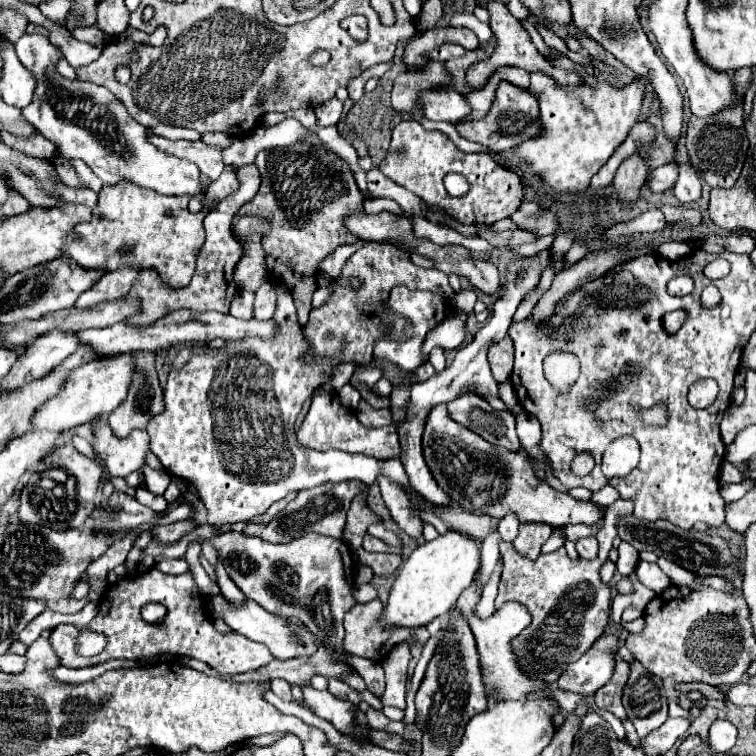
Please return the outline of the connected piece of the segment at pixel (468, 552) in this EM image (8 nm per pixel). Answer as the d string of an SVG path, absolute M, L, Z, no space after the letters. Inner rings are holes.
M449 530L431 542L423 542L413 550L413 554L403 562L395 584L389 594L389 602L383 610L385 626L405 626L417 628L427 626L437 616L449 612L463 590L467 590L481 566L481 550L475 538L465 532Z

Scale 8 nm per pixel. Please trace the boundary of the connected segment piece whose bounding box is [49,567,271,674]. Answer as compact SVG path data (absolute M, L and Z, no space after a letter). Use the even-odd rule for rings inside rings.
M152 567L147 572L127 574L119 578L107 588L101 604L101 614L95 616L91 628L103 632L109 638L107 648L95 658L81 658L75 654L73 650L73 640L77 636L75 626L59 624L51 632L49 640L51 646L55 648L55 654L61 660L61 666L89 668L115 658L141 660L141 658L153 658L161 654L173 654L177 658L197 658L221 674L239 674L239 672L261 668L271 662L271 656L267 648L263 648L263 644L247 640L245 636L239 636L235 630L229 632L215 630L215 624L205 608L205 596L199 592L199 586L195 584L191 570L187 574L174 576L163 574L156 567ZM149 602L159 602L169 610L163 624L147 624L141 618L141 608Z

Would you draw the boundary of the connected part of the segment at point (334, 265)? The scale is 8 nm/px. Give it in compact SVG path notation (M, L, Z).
M359 240L359 242L351 244L351 246L343 244L343 246L337 248L331 256L327 256L327 260L323 260L323 264L321 264L321 272L327 272L331 278L337 278L337 276L341 274L341 268L343 268L345 260L347 260L355 250L359 250L363 244L365 244L363 240Z

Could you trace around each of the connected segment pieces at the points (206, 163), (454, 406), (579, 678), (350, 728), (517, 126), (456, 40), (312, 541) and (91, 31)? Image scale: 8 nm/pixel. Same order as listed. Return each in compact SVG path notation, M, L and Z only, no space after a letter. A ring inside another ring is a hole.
M149 134L149 140L161 152L167 152L171 156L177 156L177 158L183 158L183 160L191 160L193 164L197 164L199 170L209 180L217 180L221 170L225 168L225 164L221 162L221 148L207 146L201 140L197 140L197 142L167 140L167 138L161 138L161 136L151 136L151 134Z
M461 396L451 402L451 418L469 430L477 432L485 440L505 446L507 450L519 450L521 442L515 434L515 416L509 410L495 410L487 400L479 396Z
M603 632L599 640L577 662L569 664L559 678L559 688L571 690L583 696L591 696L605 686L615 672L617 650L625 644L617 634Z
M315 688L303 690L305 702L313 708L313 714L317 714L323 720L329 720L341 734L353 734L355 738L361 736L359 726L353 720L353 704L337 700L333 694L319 692Z
M503 80L503 84L497 86L495 90L495 98L491 102L489 112L485 114L485 118L481 120L473 120L473 122L463 122L457 124L457 132L459 136L483 144L489 150L493 150L495 154L507 152L511 148L515 148L517 144L533 138L539 134L539 106L537 106L537 98L533 94L529 94L523 88L515 88L513 84L507 84Z
M443 26L443 28L431 28L411 38L411 42L405 46L403 64L407 70L423 68L429 62L429 52L443 46L443 44L460 44L466 50L476 49L480 42L469 28L455 28L455 26Z
M227 532L211 538L211 546L221 554L221 560L227 560L229 578L239 584L247 598L277 616L299 618L327 650L343 650L343 616L355 606L351 596L355 562L345 542L341 552L341 540L311 532L289 544L271 544L259 536Z
M91 26L91 28L79 28L79 30L73 30L71 34L77 40L87 42L91 46L97 46L97 48L103 48L105 46L105 34L99 28L95 28L95 26Z

